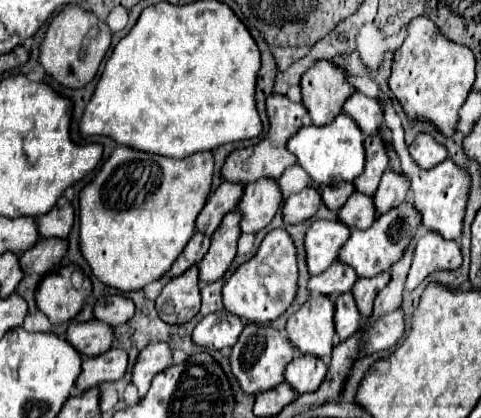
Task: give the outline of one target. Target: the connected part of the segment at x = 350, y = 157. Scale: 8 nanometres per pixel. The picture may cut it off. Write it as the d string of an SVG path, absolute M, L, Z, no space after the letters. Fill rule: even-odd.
M339 114L331 124L325 126L303 126L289 142L287 150L297 156L301 168L309 174L315 186L329 186L337 182L353 182L365 168L365 148L363 148L363 134L359 126L347 116Z

